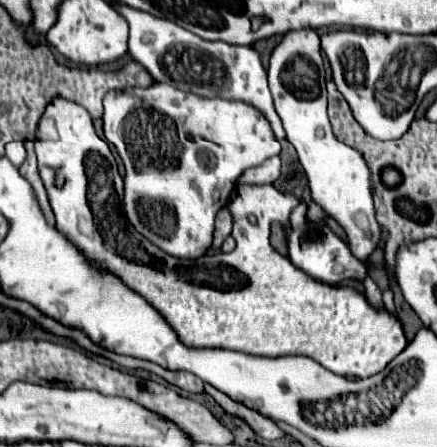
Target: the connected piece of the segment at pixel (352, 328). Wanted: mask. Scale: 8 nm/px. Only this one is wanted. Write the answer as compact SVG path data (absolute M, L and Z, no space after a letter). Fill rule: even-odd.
M64 98L52 100L40 118L34 148L38 156L38 172L48 190L58 230L62 230L88 258L92 258L94 264L118 274L130 288L142 294L166 318L186 346L230 348L256 356L302 354L314 358L338 376L354 378L370 378L378 374L406 348L408 342L404 338L402 322L392 312L386 312L384 308L376 310L370 306L366 294L350 286L330 286L314 280L270 246L270 222L280 218L288 220L298 198L284 196L274 186L236 186L228 204L234 214L232 236L236 240L236 248L230 254L220 252L206 254L196 260L178 260L158 250L142 234L136 234L124 218L122 178L118 174L116 160L108 144L96 134L92 118L82 106ZM250 214L256 216L256 224L248 222Z

